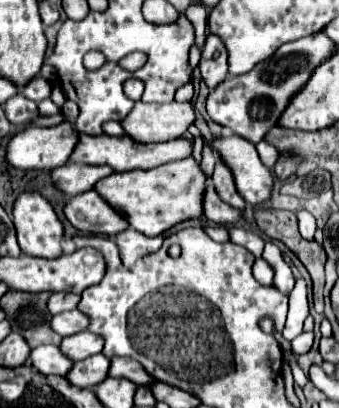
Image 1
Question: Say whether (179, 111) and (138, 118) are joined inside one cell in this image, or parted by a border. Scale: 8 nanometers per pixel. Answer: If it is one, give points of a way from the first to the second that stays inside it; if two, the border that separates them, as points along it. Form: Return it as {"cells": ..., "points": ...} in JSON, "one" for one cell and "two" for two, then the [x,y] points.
{"cells":"one","points":[[159,118]]}

